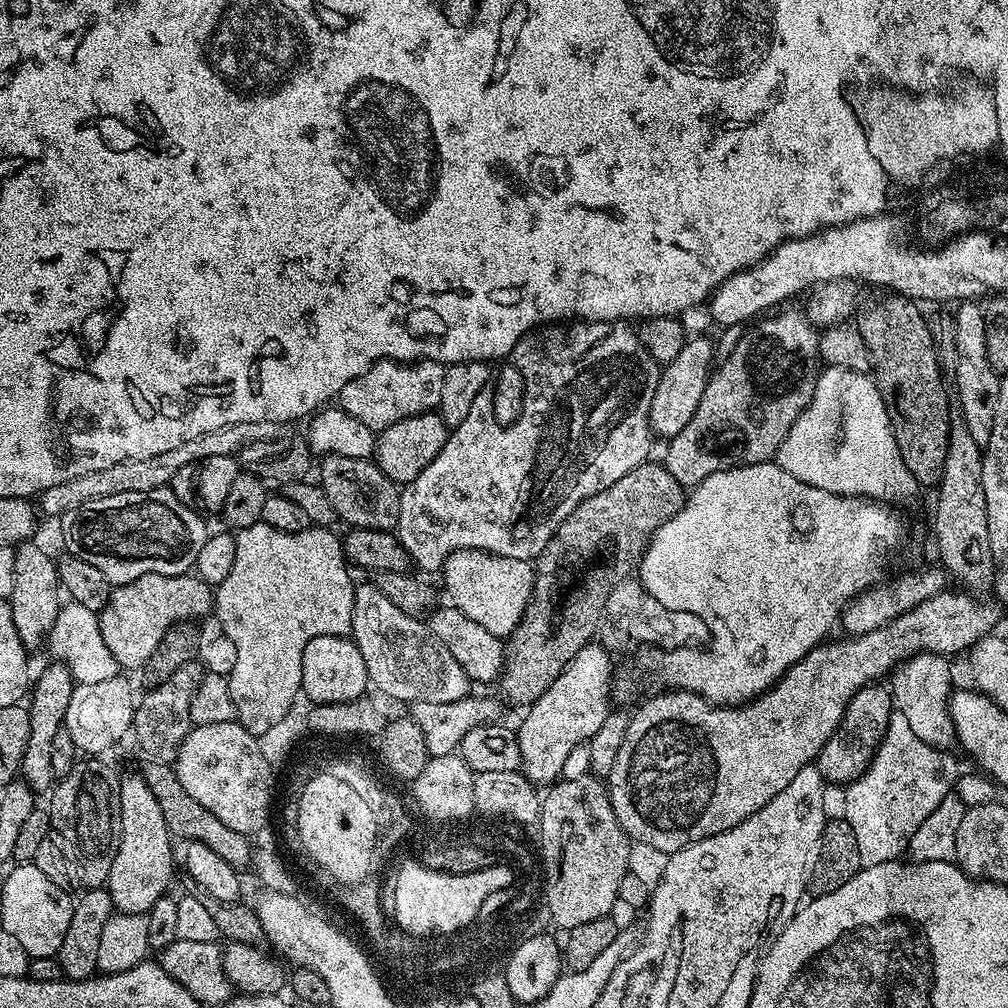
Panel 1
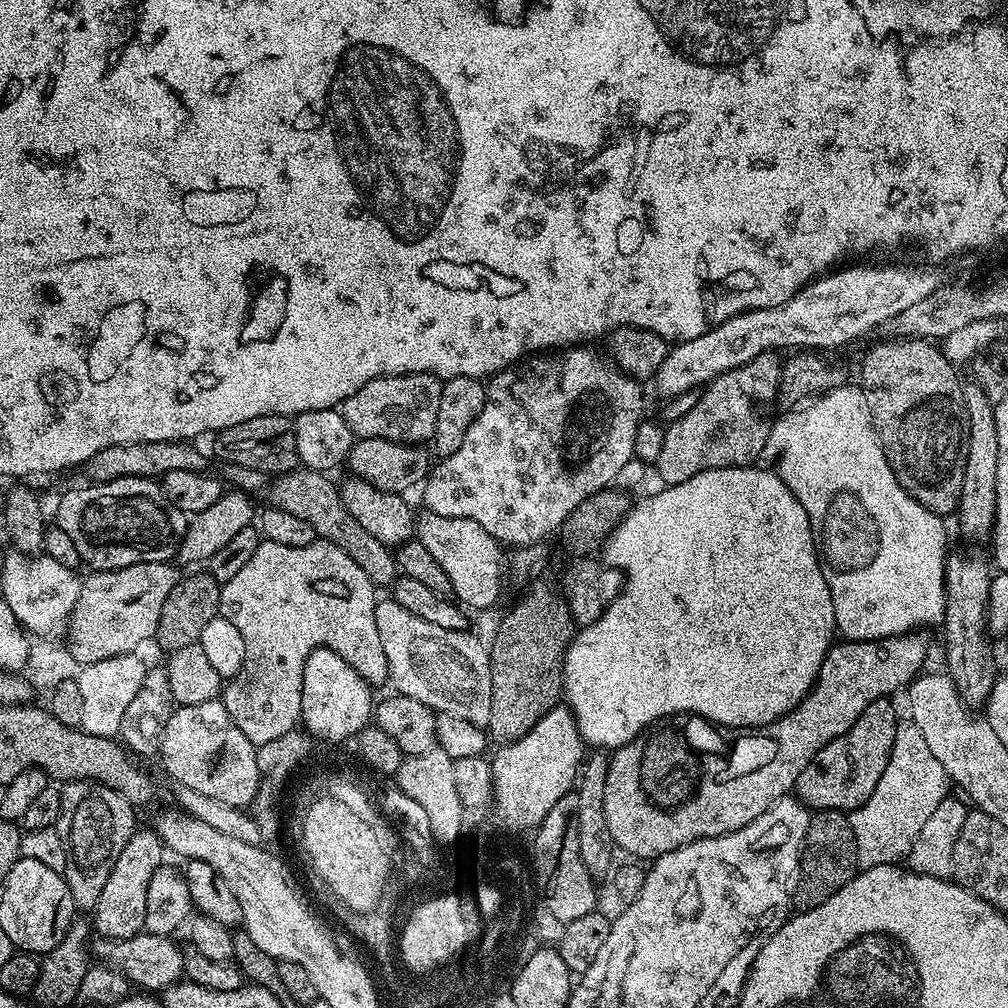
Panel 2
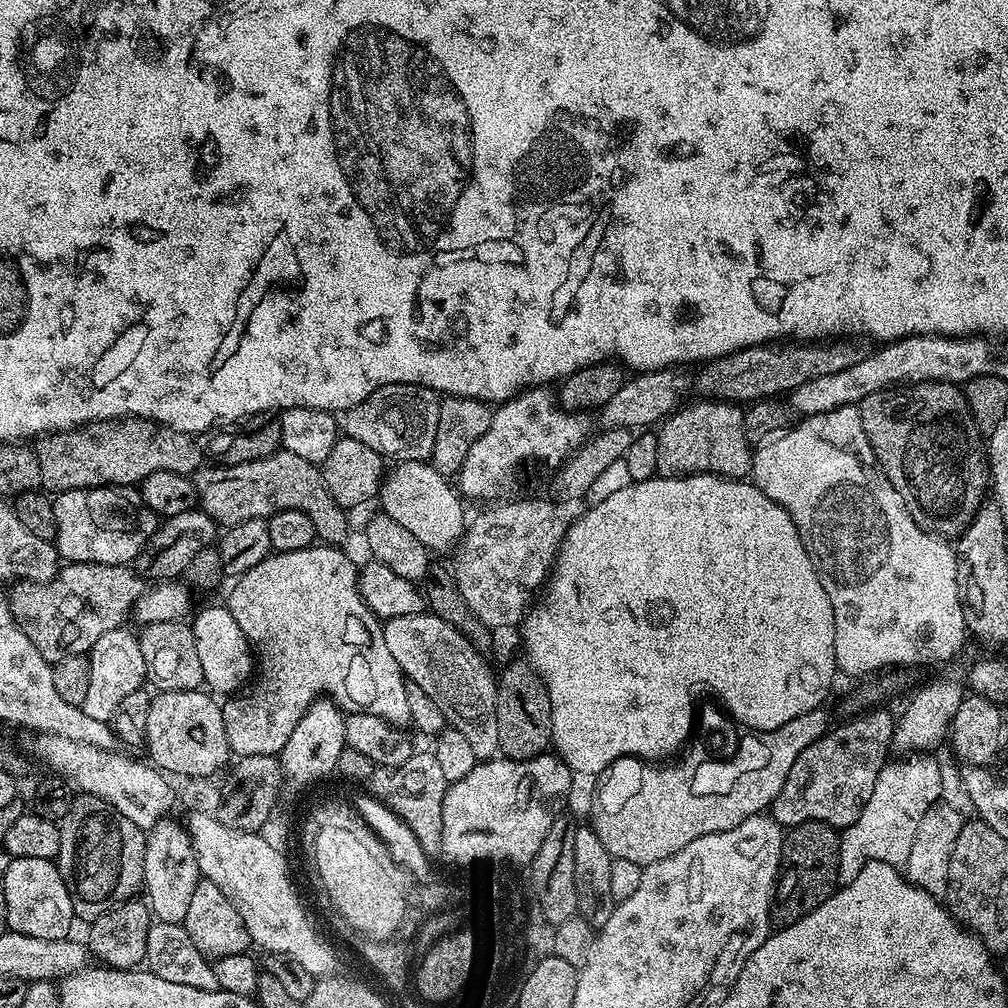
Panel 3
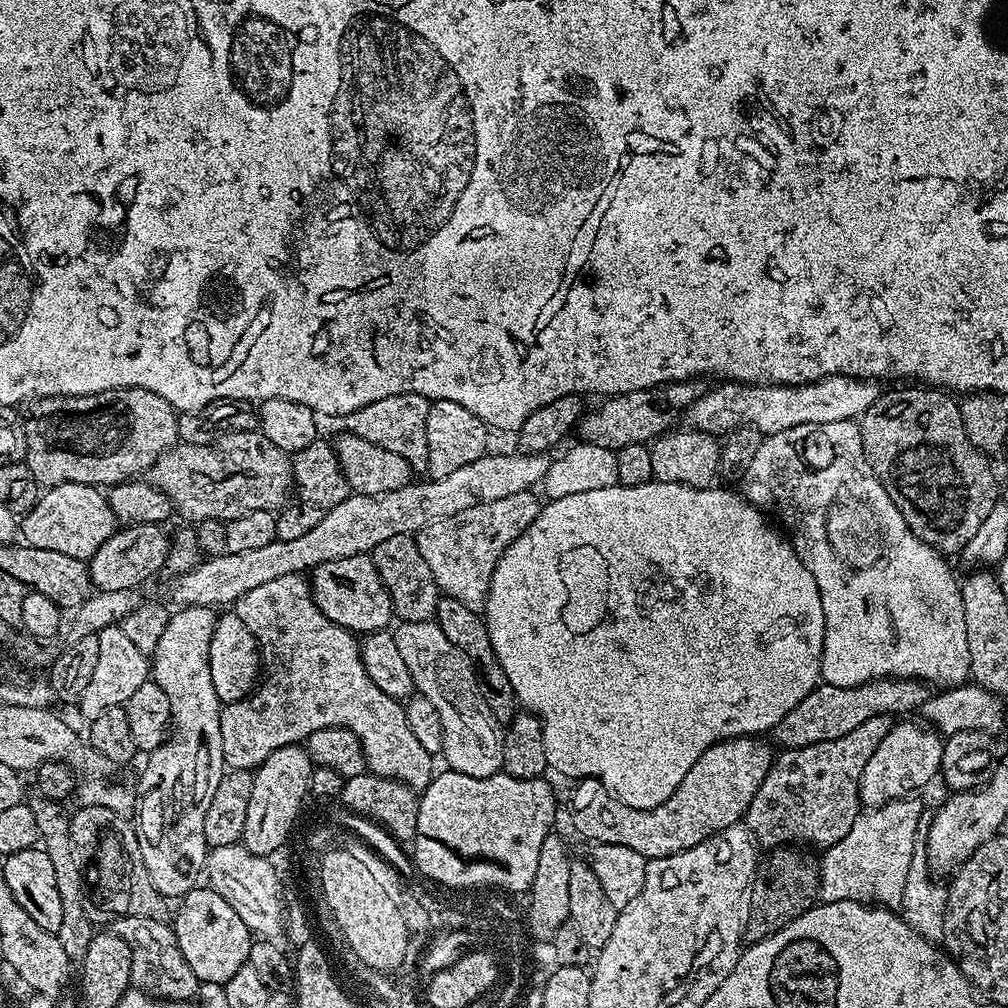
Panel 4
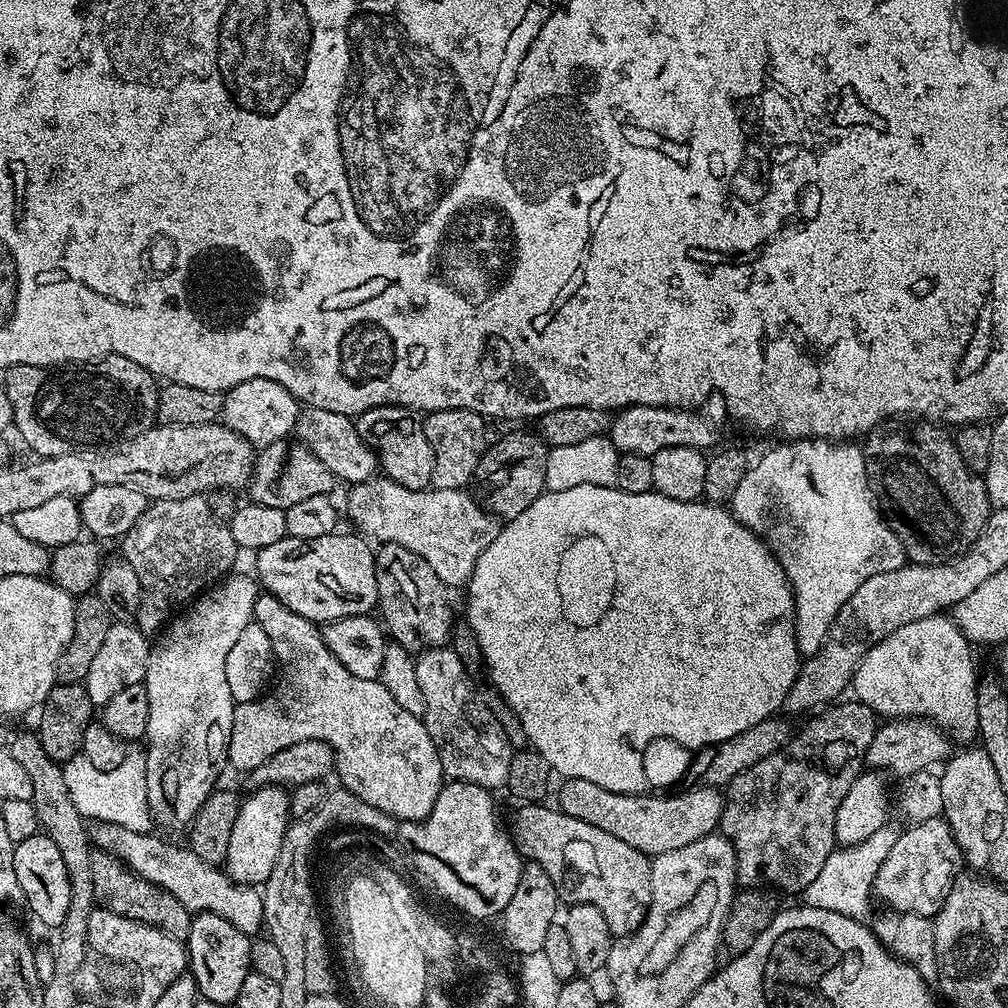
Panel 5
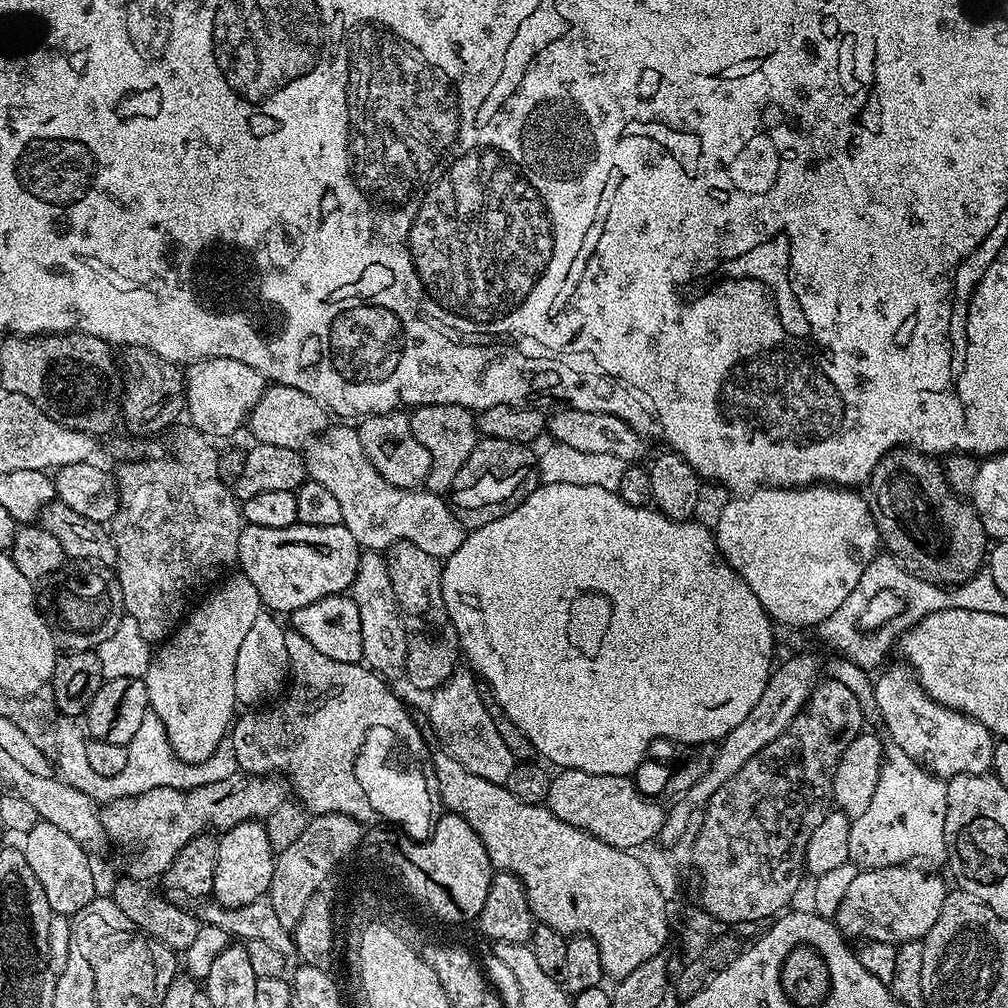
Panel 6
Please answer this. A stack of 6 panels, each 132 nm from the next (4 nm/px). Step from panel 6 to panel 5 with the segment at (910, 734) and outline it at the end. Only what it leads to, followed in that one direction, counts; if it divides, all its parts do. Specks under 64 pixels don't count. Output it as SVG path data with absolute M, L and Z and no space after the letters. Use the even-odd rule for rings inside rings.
M951 615L924 616L902 625L870 649L853 675L850 688L852 692L856 691L855 699L859 703L870 706L881 717L923 718L951 734L957 741L972 742L978 736L978 671L976 672L976 660L972 657L972 651L973 645L952 621Z

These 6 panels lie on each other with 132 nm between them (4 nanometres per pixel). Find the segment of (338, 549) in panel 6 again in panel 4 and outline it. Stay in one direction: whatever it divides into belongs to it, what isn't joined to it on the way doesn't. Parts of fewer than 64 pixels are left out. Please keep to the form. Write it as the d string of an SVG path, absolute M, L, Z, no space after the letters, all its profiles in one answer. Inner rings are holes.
M371 555L338 558L334 562L320 564L311 569L310 587L318 610L322 610L330 622L342 626L350 633L383 632L389 627L388 623L394 620L392 599Z

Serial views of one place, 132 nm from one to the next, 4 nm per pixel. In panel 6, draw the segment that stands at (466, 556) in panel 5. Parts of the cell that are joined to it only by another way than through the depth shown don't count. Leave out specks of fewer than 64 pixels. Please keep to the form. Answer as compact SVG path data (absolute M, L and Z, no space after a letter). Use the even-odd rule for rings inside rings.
M340 422L335 426L329 427L323 433L324 448L316 448L313 452L305 451L302 459L304 471L307 479L317 480L330 494L334 494L334 499L338 501L338 507L342 509L343 524L350 534L354 534L356 543L364 550L387 550L400 540L414 542L426 550L426 554L437 558L447 558L452 549L457 548L464 540L466 529L456 518L456 513L452 511L449 501L443 495L427 490L413 490L410 488L399 488L393 484L388 484L378 470L366 458L362 450L360 433L355 427L347 428L347 423Z

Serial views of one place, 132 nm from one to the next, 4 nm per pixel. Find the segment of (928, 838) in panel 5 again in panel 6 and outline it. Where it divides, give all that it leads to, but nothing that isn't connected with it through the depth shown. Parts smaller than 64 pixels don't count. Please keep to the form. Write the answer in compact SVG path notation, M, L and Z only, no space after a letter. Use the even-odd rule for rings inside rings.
M908 864L857 871L854 882L850 882L850 890L846 890L836 910L836 927L845 937L857 936L860 940L877 940L891 946L923 941L950 891L943 878L935 874L935 871Z

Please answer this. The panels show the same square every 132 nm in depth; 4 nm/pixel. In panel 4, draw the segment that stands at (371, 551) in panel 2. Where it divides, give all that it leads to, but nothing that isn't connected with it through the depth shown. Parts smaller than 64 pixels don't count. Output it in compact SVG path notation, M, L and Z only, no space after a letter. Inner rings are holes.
M235 429L223 433L218 439L219 442L216 447L214 444L185 444L183 442L172 445L167 451L159 456L154 466L148 469L146 479L148 483L152 484L156 489L162 490L166 494L173 506L173 511L182 516L190 524L197 524L204 520L218 519L221 522L228 523L236 518L242 518L243 515L252 514L256 510L266 510L267 512L276 512L285 507L289 503L290 493L293 491L294 485L292 482L292 461L289 453L283 452L278 446L274 446L274 442L270 442L270 438L266 438L263 432L251 429Z

